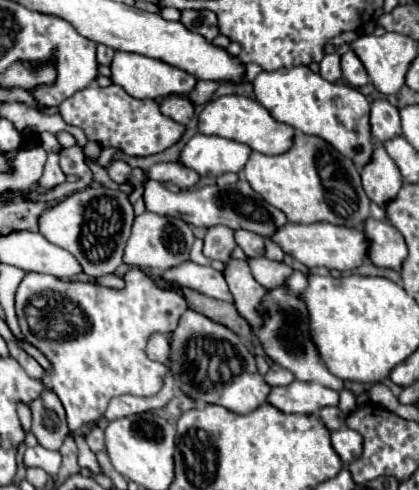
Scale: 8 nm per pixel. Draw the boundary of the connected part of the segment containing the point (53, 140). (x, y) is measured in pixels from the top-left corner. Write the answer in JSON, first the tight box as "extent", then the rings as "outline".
{"extent":[41,133,61,153],"outline":[[[41,133],[41,147],[47,151],[47,153],[51,153],[51,151],[59,151],[61,149],[61,145],[59,145],[59,141],[57,141],[57,137],[55,135],[51,135],[51,133]]]}

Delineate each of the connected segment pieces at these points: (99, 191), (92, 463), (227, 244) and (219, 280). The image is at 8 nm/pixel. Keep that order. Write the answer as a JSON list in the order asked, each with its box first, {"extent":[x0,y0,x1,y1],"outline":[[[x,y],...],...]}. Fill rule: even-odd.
[{"extent":[39,185,135,279],"outline":[[[99,185],[71,193],[61,203],[47,209],[39,219],[39,231],[47,241],[73,253],[83,265],[85,275],[95,279],[113,273],[117,265],[121,265],[123,249],[131,235],[133,219],[135,213],[129,195],[121,189],[107,189]]]},{"extent":[70,432,99,473],"outline":[[[74,432],[70,434],[70,436],[75,440],[77,438],[77,447],[79,447],[79,465],[81,467],[89,467],[93,473],[99,473],[99,465],[97,465],[97,457],[95,457],[95,453],[87,447],[87,443],[85,443],[85,439]]]},{"extent":[203,225,235,263],"outline":[[[217,225],[213,229],[207,229],[205,247],[203,247],[207,259],[217,259],[225,263],[233,249],[235,249],[235,241],[233,241],[233,231],[229,227]]]},{"extent":[159,261,233,303],"outline":[[[185,261],[185,263],[177,265],[177,267],[165,269],[159,275],[165,281],[173,283],[175,287],[195,289],[195,291],[199,291],[203,295],[233,303],[233,297],[229,297],[229,287],[225,283],[223,273],[215,271],[213,267],[203,267],[203,265],[197,265],[193,261]]]}]

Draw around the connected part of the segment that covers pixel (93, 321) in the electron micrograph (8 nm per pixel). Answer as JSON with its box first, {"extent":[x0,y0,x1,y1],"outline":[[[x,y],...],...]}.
{"extent":[15,269,187,431],"outline":[[[141,269],[127,271],[123,281],[125,281],[123,289],[109,289],[95,283],[83,281],[63,283],[53,275],[27,273],[17,289],[15,307],[21,331],[25,339],[51,361],[53,371],[51,375],[45,377],[43,383],[49,385],[61,397],[71,431],[79,431],[83,425],[97,421],[103,415],[105,405],[117,395],[131,393],[139,397],[153,397],[163,387],[163,379],[169,371],[163,363],[155,363],[147,357],[145,345],[153,333],[159,333],[161,329],[169,329],[169,333],[173,333],[177,329],[179,317],[187,311],[185,299],[181,297],[179,291],[159,289],[153,283],[153,279],[147,277]]]}

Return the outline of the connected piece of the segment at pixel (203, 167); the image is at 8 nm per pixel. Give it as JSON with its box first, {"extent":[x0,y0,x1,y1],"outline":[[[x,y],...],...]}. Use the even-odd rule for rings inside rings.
{"extent":[177,133,251,177],"outline":[[[197,133],[183,147],[177,163],[193,169],[201,177],[205,175],[219,177],[229,171],[239,173],[245,167],[249,153],[251,153],[249,145],[215,137],[215,135]]]}

